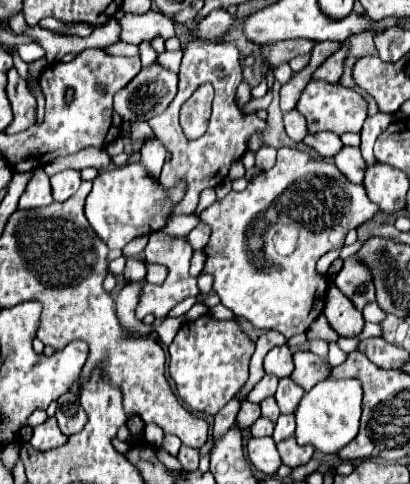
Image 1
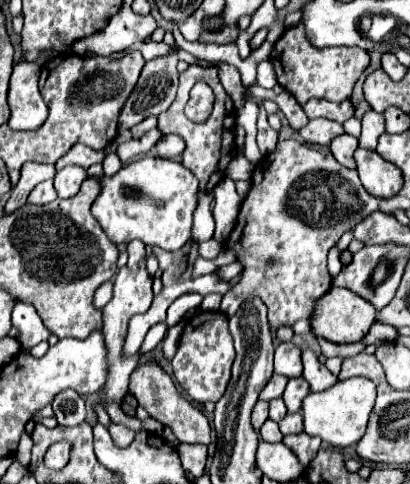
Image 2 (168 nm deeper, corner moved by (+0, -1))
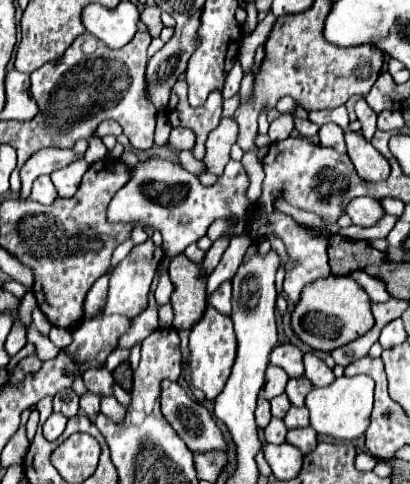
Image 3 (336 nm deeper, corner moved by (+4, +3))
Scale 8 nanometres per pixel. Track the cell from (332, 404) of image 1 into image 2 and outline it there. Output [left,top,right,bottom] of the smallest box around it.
[302,378,376,448]

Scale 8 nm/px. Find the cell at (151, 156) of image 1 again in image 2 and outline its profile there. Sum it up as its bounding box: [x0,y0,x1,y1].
[154,134,186,160]

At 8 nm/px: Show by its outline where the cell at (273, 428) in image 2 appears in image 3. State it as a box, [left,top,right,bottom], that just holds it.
[264,418,288,444]

